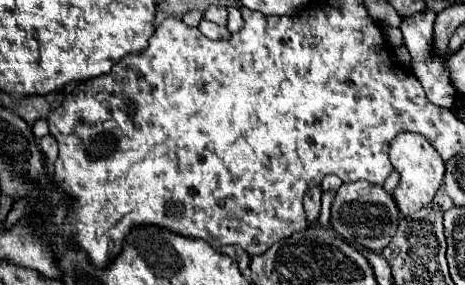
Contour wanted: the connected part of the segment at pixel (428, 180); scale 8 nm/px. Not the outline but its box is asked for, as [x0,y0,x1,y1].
[389,133,445,217]

